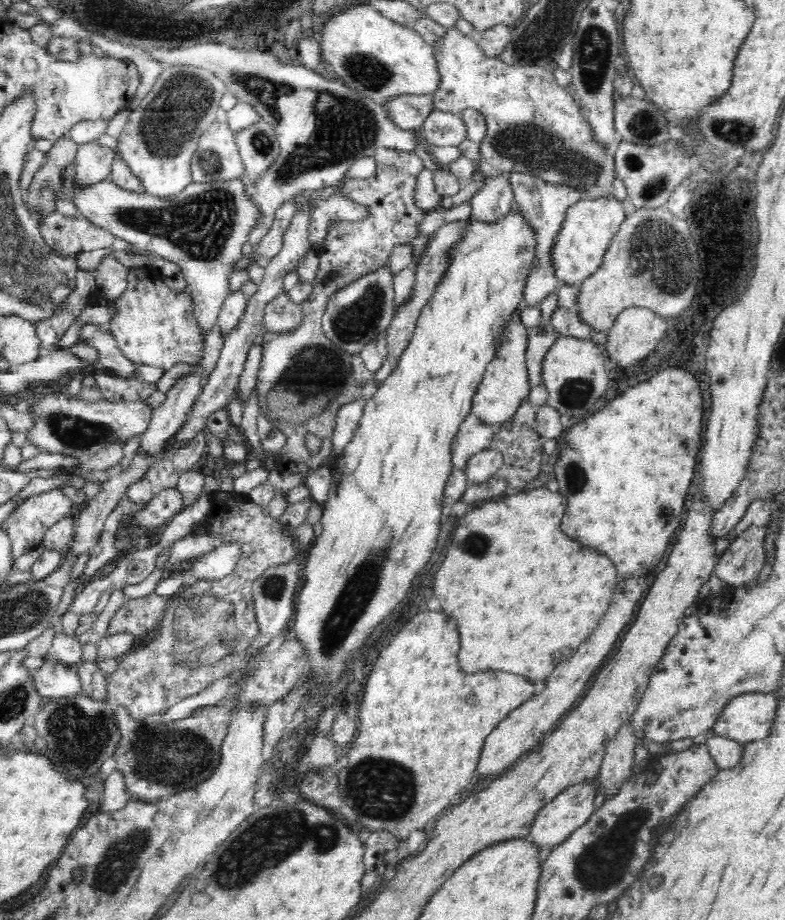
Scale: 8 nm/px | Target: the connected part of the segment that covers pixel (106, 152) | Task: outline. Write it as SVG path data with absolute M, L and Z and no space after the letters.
M97 140L80 145L74 162L76 180L80 183L93 183L108 178L115 152Z

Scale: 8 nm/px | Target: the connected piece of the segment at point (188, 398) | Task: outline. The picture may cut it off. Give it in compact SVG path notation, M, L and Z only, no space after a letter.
M201 361L194 364L192 370L180 375L168 392L165 392L164 402L158 408L152 408L147 429L142 434L140 449L157 457L163 444L182 428L188 411L202 390L204 370Z

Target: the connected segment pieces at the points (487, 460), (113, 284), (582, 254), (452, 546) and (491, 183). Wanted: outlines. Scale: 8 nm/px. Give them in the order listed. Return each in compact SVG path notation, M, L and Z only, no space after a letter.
M488 446L468 457L464 471L470 483L480 483L499 474L504 455L500 449Z
M112 252L106 254L94 272L97 289L108 299L120 296L127 287L129 269Z
M604 197L596 200L580 198L566 209L564 222L556 235L549 257L554 276L562 284L579 285L601 265L609 240L620 230L629 207L618 198Z
M536 488L532 492L522 492L522 494L503 495L502 497L485 498L478 505L474 505L465 514L460 515L456 530L452 532L452 538L446 546L446 556L440 564L440 568L434 574L434 596L442 604L442 610L452 614L460 632L460 650L458 650L458 664L466 672L478 672L478 670L506 670L512 674L526 676L532 680L544 680L558 662L566 660L598 626L598 620L610 606L612 592L616 588L616 570L612 562L604 556L598 554L596 550L588 546L580 546L578 542L572 542L568 536L564 536L558 530L558 524L562 520L562 514L566 512L566 502L562 500L560 494L554 494L546 488Z
M489 169L471 198L472 217L484 221L500 220L511 209L513 202L510 173Z

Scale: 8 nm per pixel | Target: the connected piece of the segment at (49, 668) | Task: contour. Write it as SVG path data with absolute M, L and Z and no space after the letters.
M46 662L28 673L43 701L83 693L78 671L66 665Z

